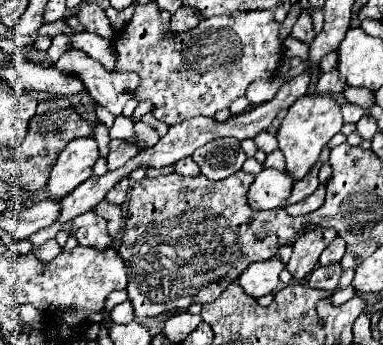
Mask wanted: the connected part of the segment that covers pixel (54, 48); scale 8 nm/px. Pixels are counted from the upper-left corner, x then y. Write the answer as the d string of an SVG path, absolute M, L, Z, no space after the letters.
M61 33L61 35L57 35L57 37L53 37L53 43L51 43L51 47L47 49L47 55L49 55L49 59L55 63L65 51L67 51L67 47L71 45L71 35L67 35L67 33Z

